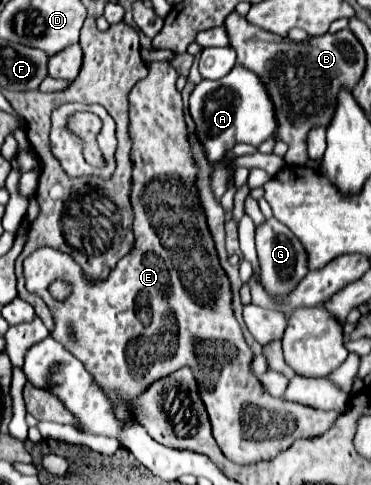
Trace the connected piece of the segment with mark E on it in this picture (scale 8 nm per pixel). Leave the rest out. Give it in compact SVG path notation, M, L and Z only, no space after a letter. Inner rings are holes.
M151 62L147 68L149 76L137 82L129 92L129 136L133 144L131 204L135 210L133 232L137 232L133 250L117 262L117 266L105 280L89 280L85 278L83 268L69 254L57 252L55 248L39 248L23 262L27 290L47 302L55 320L51 336L59 340L69 352L73 352L77 360L83 362L99 388L111 398L113 412L121 424L135 422L133 402L141 396L141 392L145 392L159 378L165 378L175 370L189 366L197 380L199 396L209 414L213 438L225 458L243 466L257 464L257 458L273 458L301 436L315 436L329 430L333 418L337 418L339 412L313 410L303 404L273 398L263 392L257 378L251 374L249 364L253 354L233 316L231 286L219 266L213 238L207 230L205 214L199 206L193 184L197 166L189 154L181 92L175 88L179 74L169 62ZM55 278L63 278L73 284L73 294L69 296L69 300L57 302L51 298L47 286ZM67 324L73 326L73 338L69 338L67 334Z

